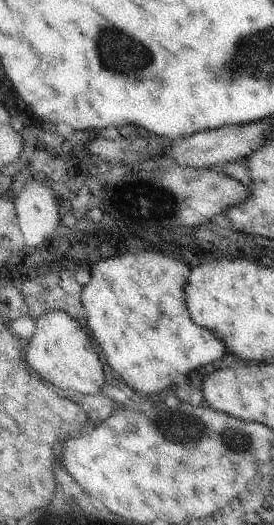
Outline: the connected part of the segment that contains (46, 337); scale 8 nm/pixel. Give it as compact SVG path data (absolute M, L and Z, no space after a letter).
M59 309L46 312L36 321L34 335L27 349L27 362L43 380L65 390L96 395L107 384L105 381L107 373L102 367L88 330L72 316Z

